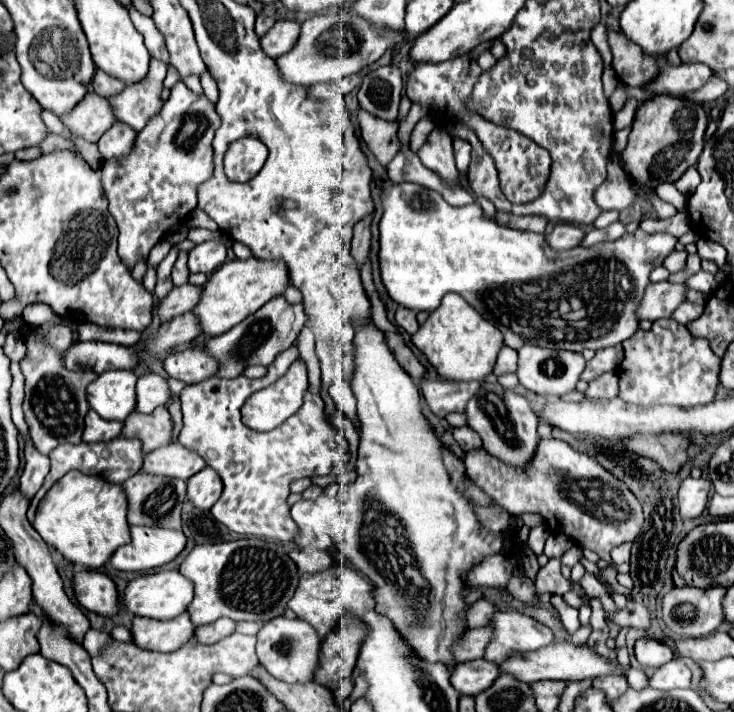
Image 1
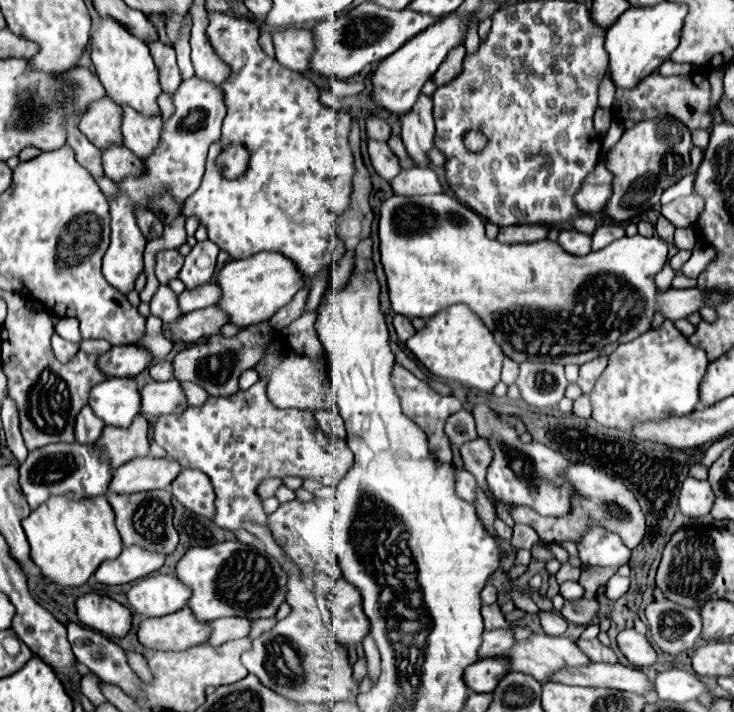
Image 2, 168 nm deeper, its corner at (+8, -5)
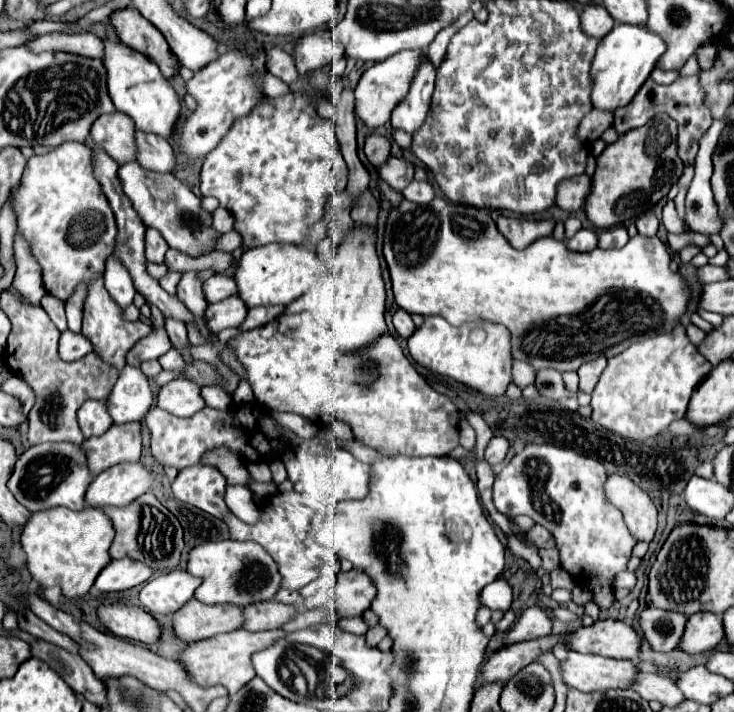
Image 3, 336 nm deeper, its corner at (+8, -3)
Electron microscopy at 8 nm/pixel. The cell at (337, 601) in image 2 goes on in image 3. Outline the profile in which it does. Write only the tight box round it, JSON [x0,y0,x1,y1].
[336,571,376,617]

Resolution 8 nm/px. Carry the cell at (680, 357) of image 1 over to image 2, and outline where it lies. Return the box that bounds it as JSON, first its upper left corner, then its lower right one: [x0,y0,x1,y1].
[590,321,708,431]

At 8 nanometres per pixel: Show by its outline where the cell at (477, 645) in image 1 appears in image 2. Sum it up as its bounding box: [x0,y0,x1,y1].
[478,629,512,659]

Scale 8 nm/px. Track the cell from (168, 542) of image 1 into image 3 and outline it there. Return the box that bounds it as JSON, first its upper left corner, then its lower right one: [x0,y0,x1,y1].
[94,559,152,593]

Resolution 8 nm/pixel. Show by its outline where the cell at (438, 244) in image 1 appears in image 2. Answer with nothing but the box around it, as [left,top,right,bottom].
[380,193,668,365]

